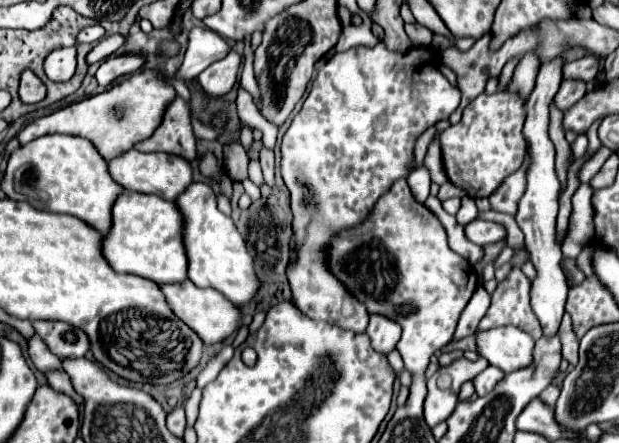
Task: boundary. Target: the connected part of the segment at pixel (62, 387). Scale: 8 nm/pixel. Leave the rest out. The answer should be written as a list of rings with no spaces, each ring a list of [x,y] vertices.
[[[51,371],[51,373],[45,373],[45,375],[47,375],[49,385],[51,385],[55,391],[73,397],[73,401],[75,401],[77,405],[83,403],[83,397],[75,393],[75,389],[73,389],[73,385],[71,385],[71,381],[69,381],[69,375],[67,375],[65,371]]]

